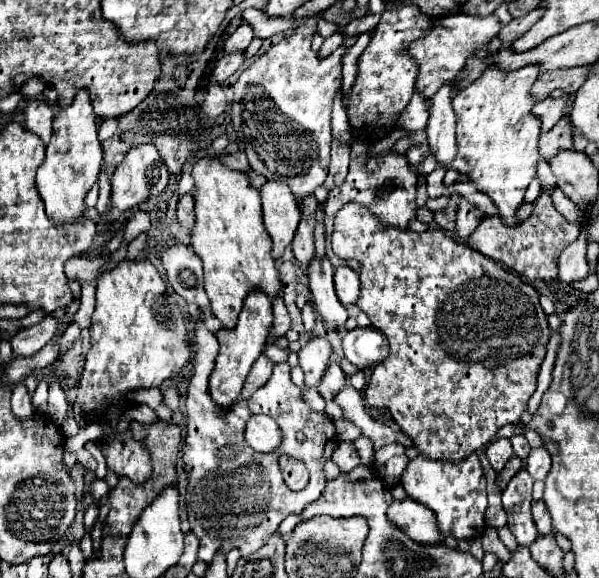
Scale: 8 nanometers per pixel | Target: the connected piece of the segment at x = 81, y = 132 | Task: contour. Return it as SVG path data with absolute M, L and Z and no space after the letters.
M78 89L74 101L66 107L56 107L54 133L46 147L46 159L36 169L36 189L46 205L48 217L58 223L78 221L84 213L84 197L98 181L102 171L102 145L98 139L94 107L90 105L88 89Z

